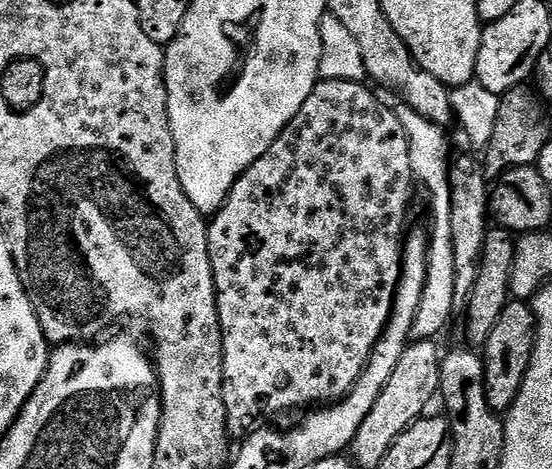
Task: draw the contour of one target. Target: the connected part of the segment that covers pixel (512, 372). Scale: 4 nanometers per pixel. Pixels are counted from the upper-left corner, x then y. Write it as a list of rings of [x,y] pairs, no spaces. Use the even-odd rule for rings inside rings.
[[[508,299],[505,310],[501,310],[501,318],[497,318],[489,338],[481,345],[485,394],[494,412],[506,413],[511,403],[517,398],[534,349],[535,312],[526,300]]]

